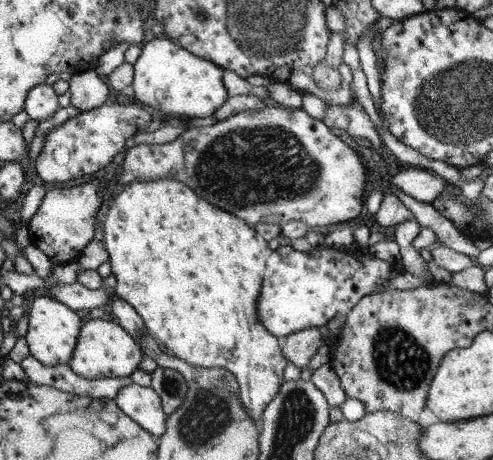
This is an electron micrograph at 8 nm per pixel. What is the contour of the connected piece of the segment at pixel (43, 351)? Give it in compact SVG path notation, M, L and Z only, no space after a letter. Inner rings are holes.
M38 291L28 308L28 334L25 340L29 355L34 356L44 366L68 364L71 360L78 336L82 329L82 320L74 310L59 302L45 291Z

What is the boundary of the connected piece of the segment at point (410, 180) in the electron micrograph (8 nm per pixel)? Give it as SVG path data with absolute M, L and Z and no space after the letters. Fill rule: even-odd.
M418 166L398 172L389 182L418 202L426 204L432 204L447 187L446 180L440 175L434 176L430 170Z

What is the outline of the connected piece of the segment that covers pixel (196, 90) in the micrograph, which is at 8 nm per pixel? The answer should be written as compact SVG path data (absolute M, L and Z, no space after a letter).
M164 36L148 37L140 47L140 56L133 65L131 85L138 103L186 120L212 116L226 102L229 96L224 86L224 70L214 62L190 54Z

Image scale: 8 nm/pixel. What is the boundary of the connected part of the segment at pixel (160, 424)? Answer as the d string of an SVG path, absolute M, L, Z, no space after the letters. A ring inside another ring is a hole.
M131 383L119 391L116 405L134 423L154 438L160 438L166 431L167 416L163 412L161 399L150 387Z

